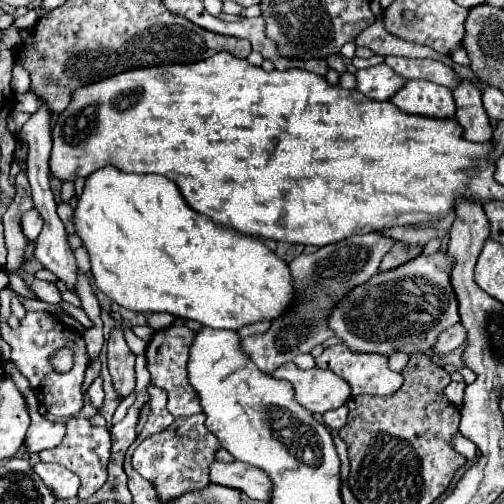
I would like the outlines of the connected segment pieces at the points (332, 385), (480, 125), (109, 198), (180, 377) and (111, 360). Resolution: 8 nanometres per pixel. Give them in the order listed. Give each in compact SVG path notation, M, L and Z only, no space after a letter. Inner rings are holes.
M286 363L272 373L276 379L286 379L294 385L296 399L312 413L326 413L342 407L350 399L350 385L338 379L332 371L308 369L302 371L294 363Z
M462 79L458 91L454 91L454 99L456 99L456 121L464 129L462 137L474 143L490 141L492 127L482 105L482 93L472 83Z
M114 167L98 169L86 179L84 193L74 211L74 223L76 235L82 237L88 249L98 289L126 309L138 313L166 311L198 321L204 327L238 331L244 325L280 319L294 305L296 287L284 259L272 253L260 239L232 231L196 213L182 199L178 187L162 175L122 173Z
M172 325L166 329L154 331L154 335L146 347L146 361L148 361L148 371L152 375L152 383L158 385L160 389L168 391L168 409L172 411L174 417L188 417L188 415L202 411L200 399L188 383L188 371L186 371L188 351L194 341L194 335L196 335L194 327L190 329L190 327L182 327L182 325Z
M114 329L108 339L108 369L112 375L112 385L118 397L128 397L136 389L136 375L134 375L134 353L128 349L124 341L124 333Z

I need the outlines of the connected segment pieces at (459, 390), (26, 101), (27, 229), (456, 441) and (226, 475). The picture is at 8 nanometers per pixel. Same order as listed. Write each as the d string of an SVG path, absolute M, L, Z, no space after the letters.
M452 381L444 391L446 391L446 397L450 399L450 403L460 405L462 399L464 399L464 389L466 389L466 383L464 383L464 381L460 381L460 383Z
M28 91L28 93L16 97L16 107L14 107L14 109L16 109L16 111L24 111L24 113L34 113L40 103L42 103L42 101L34 95L34 91Z
M30 209L26 211L22 217L20 217L20 227L22 227L22 233L26 235L26 239L34 241L36 237L40 234L44 226L44 221L38 211Z
M460 431L452 437L452 446L457 452L464 455L468 461L476 459L476 445L468 437L464 437Z
M214 461L210 467L210 481L216 485L232 487L242 493L246 493L250 499L258 499L264 503L270 503L272 495L272 481L270 477L252 465L232 461L232 463L220 463Z

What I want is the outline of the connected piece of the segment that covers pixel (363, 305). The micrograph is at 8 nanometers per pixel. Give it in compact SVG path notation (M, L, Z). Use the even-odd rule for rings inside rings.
M438 249L432 255L420 253L408 263L376 273L360 287L354 287L328 315L328 329L354 353L380 353L390 357L396 351L416 355L432 351L438 335L460 321L458 299L450 283L454 259Z

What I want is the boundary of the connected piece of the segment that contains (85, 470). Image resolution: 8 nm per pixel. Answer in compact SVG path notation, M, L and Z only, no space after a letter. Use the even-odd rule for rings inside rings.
M73 417L66 422L66 437L62 439L62 443L50 451L42 451L40 459L48 463L64 465L66 469L74 471L82 479L78 499L88 499L106 483L106 477L108 477L106 467L110 459L110 449L112 449L112 437L106 427L94 427L88 419Z

